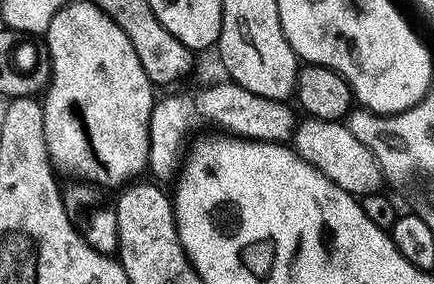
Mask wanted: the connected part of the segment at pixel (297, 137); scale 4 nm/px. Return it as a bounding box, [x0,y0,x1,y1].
[290,117,386,199]

